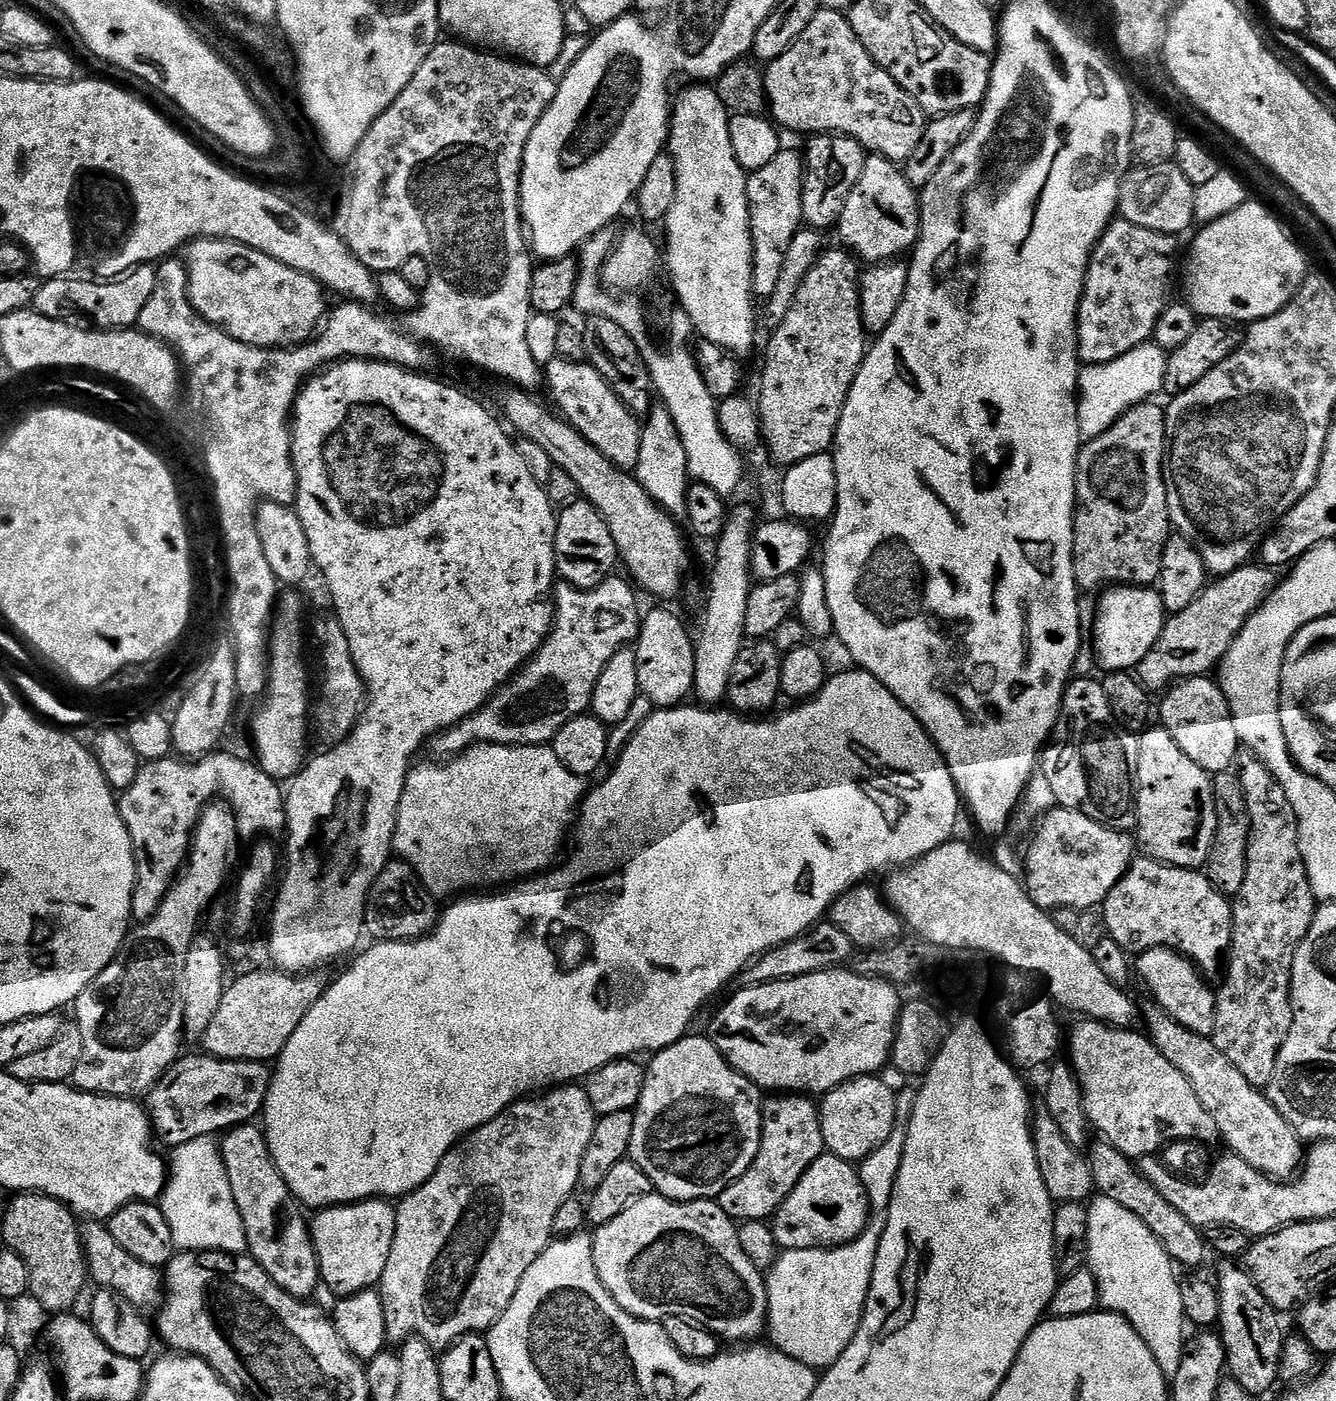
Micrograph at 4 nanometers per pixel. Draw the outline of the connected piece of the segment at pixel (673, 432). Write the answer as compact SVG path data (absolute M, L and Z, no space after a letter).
M660 402L652 406L641 425L639 462L636 464L634 474L656 504L671 513L673 519L686 518L685 494L690 483L686 451L669 410Z

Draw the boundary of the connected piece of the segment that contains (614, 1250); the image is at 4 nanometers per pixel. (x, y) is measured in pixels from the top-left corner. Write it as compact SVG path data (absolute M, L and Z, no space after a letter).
M659 1194L643 1196L640 1200L635 1200L629 1208L622 1210L622 1214L618 1214L618 1218L599 1225L595 1229L592 1236L592 1258L596 1277L598 1277L608 1293L612 1295L614 1302L618 1302L618 1306L622 1311L628 1312L631 1316L636 1316L639 1320L663 1322L667 1316L681 1316L687 1320L694 1321L695 1324L701 1324L702 1327L710 1330L724 1342L728 1342L728 1340L752 1342L765 1335L768 1322L768 1290L765 1277L743 1253L742 1245L739 1242L737 1225L721 1210L719 1203L715 1199L683 1201L668 1200Z

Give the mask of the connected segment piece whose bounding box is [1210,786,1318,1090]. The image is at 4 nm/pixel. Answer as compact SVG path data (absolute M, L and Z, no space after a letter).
M1279 786L1272 788L1256 788L1250 792L1250 808L1254 813L1252 822L1252 838L1248 841L1248 865L1246 866L1246 882L1242 882L1242 890L1235 893L1234 903L1232 904L1232 947L1228 950L1226 957L1226 972L1228 977L1224 980L1224 989L1216 992L1216 1017L1214 1018L1214 1030L1210 1037L1212 1044L1234 1062L1234 1070L1239 1070L1242 1078L1250 1082L1254 1087L1264 1090L1267 1089L1270 1078L1274 1074L1274 1066L1278 1062L1278 1054L1286 1042L1286 1034L1290 1034L1292 1025L1292 967L1296 947L1306 938L1306 934L1312 925L1312 919L1318 907L1316 895L1312 893L1312 887L1308 881L1308 875L1304 869L1304 861L1300 858L1300 843L1298 842L1298 830L1296 829L1296 816L1292 813L1292 807L1288 804L1288 799Z

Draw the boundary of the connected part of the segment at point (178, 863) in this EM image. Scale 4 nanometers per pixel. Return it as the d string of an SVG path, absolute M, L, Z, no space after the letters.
M222 750L213 751L209 755L197 759L169 758L167 760L149 760L141 767L138 778L130 787L123 789L119 797L120 817L126 822L128 833L132 839L132 849L136 855L136 885L132 891L132 920L143 922L154 915L158 906L166 898L166 894L172 889L176 877L180 875L180 869L187 861L192 846L192 834L196 831L196 824L204 809L213 803L215 796L221 796L223 803L227 805L236 818L236 829L240 831L245 841L255 841L256 835L260 838L272 838L275 832L285 831L288 819L284 813L286 799L285 789L281 781L276 777L266 774L260 768L259 763L251 759L239 760Z

